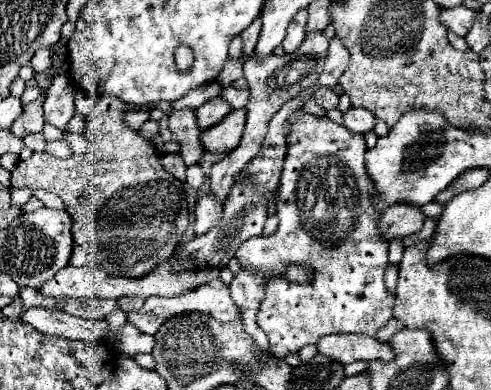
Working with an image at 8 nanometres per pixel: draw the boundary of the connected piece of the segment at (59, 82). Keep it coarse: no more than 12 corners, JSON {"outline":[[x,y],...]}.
{"outline":[[54,77],[44,101],[44,121],[66,131],[75,112],[77,85]]}

